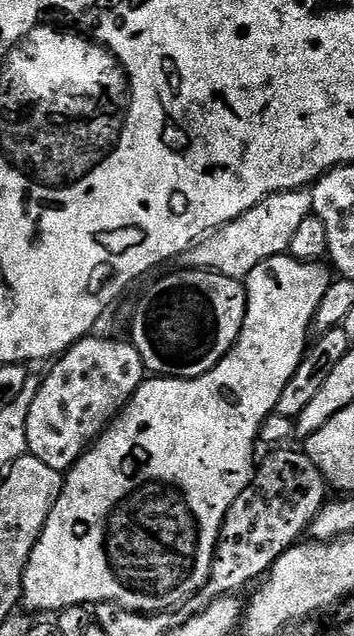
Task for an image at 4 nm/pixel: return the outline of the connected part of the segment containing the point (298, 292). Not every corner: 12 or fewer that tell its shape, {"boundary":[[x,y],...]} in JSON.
{"boundary":[[259,261],[237,343],[65,475],[30,612],[200,596],[335,281]]}

